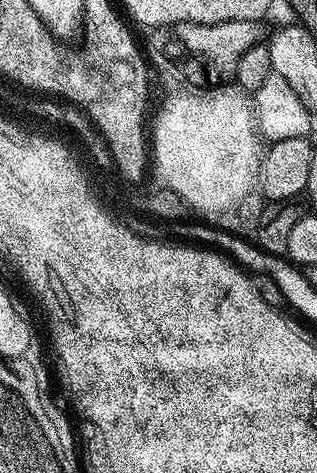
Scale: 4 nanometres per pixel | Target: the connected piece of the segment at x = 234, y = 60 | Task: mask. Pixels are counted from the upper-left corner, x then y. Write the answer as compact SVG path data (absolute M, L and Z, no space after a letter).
M254 19L175 24L171 32L180 35L180 43L184 43L184 55L179 57L180 67L184 67L184 71L188 71L192 79L196 79L196 87L204 86L200 79L203 79L208 87L219 87L225 81L235 80L238 61L242 61L242 53L257 46L265 38L264 25L263 22Z

